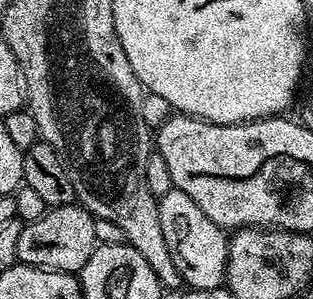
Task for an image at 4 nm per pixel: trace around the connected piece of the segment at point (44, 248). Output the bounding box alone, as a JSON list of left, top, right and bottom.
[17,202,98,274]

